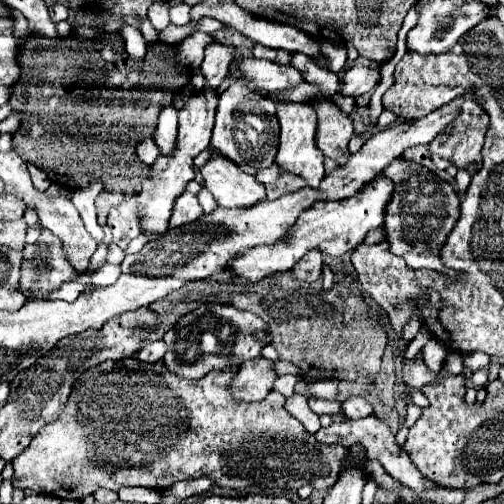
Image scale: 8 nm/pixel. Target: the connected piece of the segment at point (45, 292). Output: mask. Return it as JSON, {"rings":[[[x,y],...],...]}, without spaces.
{"rings":[[[46,231],[40,243],[24,247],[24,261],[20,265],[20,291],[26,293],[28,301],[46,299],[52,291],[64,283],[78,279],[80,273],[70,265],[64,255],[62,241]]]}

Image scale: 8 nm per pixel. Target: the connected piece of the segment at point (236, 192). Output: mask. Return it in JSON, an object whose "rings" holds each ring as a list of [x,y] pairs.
{"rings":[[[214,153],[210,161],[200,167],[204,177],[204,187],[214,195],[220,207],[248,207],[266,197],[264,185],[256,181],[254,175],[244,173],[228,157]]]}

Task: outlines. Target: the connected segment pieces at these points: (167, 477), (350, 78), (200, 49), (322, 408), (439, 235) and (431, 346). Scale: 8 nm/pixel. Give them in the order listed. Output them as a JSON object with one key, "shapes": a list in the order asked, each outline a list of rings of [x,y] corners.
{"shapes":[[[[120,359],[120,371],[130,369],[130,379],[124,375],[112,375],[112,361],[100,365],[100,373],[88,373],[78,379],[60,417],[44,425],[32,443],[12,461],[14,485],[60,499],[80,499],[94,493],[98,487],[118,491],[124,485],[166,489],[176,481],[208,477],[216,487],[244,489],[244,487],[278,487],[300,489],[312,485],[314,489],[330,489],[340,473],[340,461],[344,461],[346,449],[342,445],[326,445],[316,441],[304,425],[284,409],[284,395],[270,391],[260,403],[234,401],[230,385],[232,373],[210,371],[202,379],[182,379],[172,375],[164,361],[148,363],[140,361],[140,373],[136,373],[136,359]]],[[[354,65],[344,73],[344,81],[342,81],[342,95],[352,95],[352,97],[360,97],[368,91],[372,91],[376,87],[376,83],[380,81],[380,65],[376,69],[370,67],[362,67],[362,65]]],[[[192,33],[188,35],[180,45],[178,45],[178,57],[184,65],[192,67],[192,69],[198,69],[200,63],[202,63],[202,57],[204,57],[204,45],[212,41],[212,37],[208,33]]],[[[312,399],[310,401],[310,407],[318,413],[318,415],[322,415],[322,413],[338,413],[342,407],[340,407],[340,403],[338,401],[318,401],[318,399]]],[[[396,157],[392,165],[382,171],[384,177],[392,179],[394,193],[384,211],[384,233],[386,243],[392,253],[402,257],[410,269],[432,269],[456,277],[454,269],[444,267],[440,251],[448,233],[454,229],[456,219],[460,219],[460,197],[454,187],[446,181],[440,181],[436,173],[426,169],[420,163]]],[[[430,339],[430,341],[426,343],[426,347],[424,347],[424,363],[426,363],[432,371],[438,371],[438,369],[440,369],[442,361],[446,359],[446,355],[448,355],[448,349],[444,349],[444,345],[442,345],[440,341]]]]}

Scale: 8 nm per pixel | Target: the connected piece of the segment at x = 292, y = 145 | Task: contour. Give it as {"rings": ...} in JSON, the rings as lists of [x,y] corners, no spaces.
{"rings":[[[276,101],[276,117],[280,121],[280,147],[276,155],[276,163],[296,175],[302,175],[310,187],[318,187],[324,177],[324,155],[316,145],[316,111],[312,103],[292,103],[292,101]]]}

